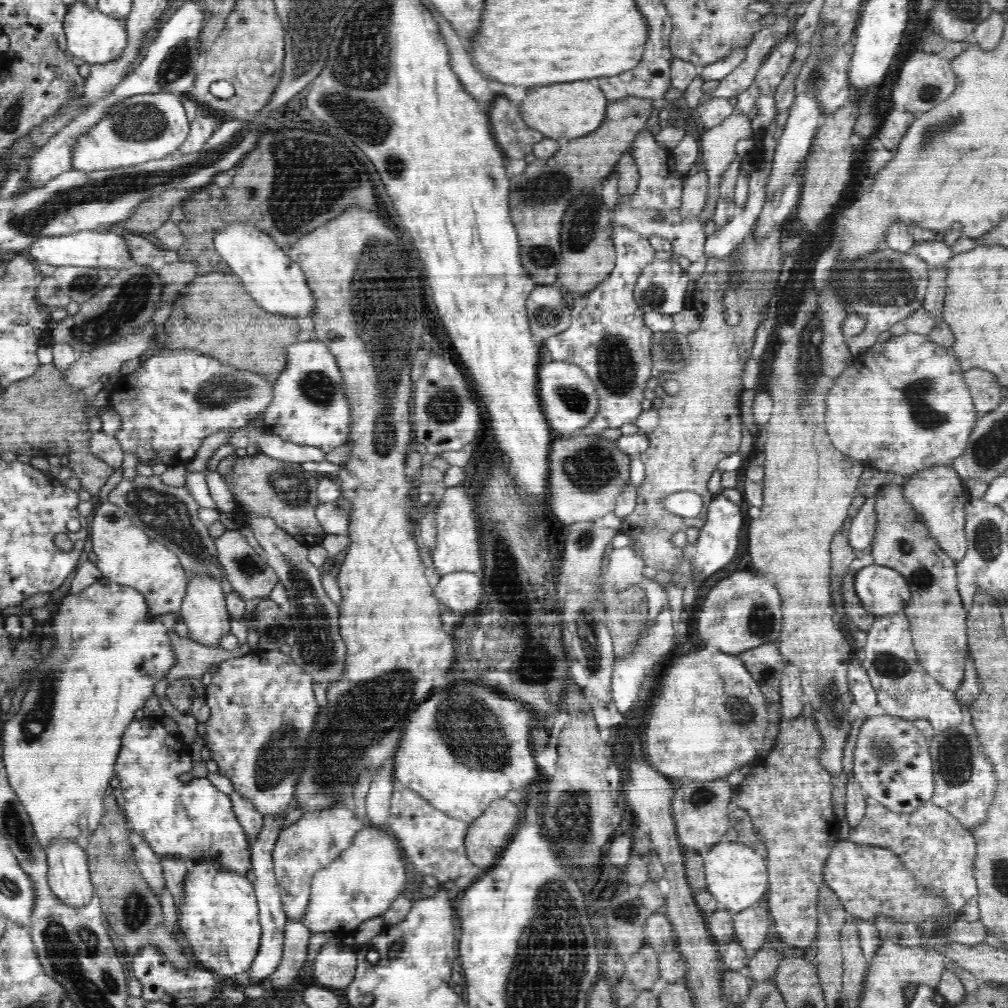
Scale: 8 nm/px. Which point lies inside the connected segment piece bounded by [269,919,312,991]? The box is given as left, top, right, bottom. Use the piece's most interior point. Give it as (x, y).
(297, 936)

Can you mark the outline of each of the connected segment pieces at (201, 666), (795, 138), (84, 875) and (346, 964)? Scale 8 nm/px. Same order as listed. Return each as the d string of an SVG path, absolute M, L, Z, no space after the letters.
M175 631L170 634L170 640L172 650L177 656L177 664L168 672L168 683L182 678L199 678L208 668L213 668L232 657L246 656L252 652L248 644L232 650L208 648L196 640L180 637Z
M800 94L800 96L795 96L794 102L792 102L792 106L788 110L789 116L782 130L782 135L777 139L775 151L773 152L772 168L765 188L766 199L768 199L768 196L772 196L774 192L784 190L784 186L788 186L788 182L790 182L792 174L796 172L798 164L801 164L802 160L805 160L809 154L814 136L816 136L814 130L818 126L820 127L824 120L824 114L817 105L813 94Z
M58 837L49 842L46 852L48 885L51 886L51 891L55 893L55 896L76 907L90 901L95 891L84 846L80 845L74 837Z
M334 940L325 943L312 964L316 982L324 987L345 989L355 975L356 953L350 946Z

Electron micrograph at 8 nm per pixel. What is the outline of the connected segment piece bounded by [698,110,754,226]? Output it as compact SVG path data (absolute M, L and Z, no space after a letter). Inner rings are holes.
M733 111L722 124L705 130L699 138L701 146L701 164L708 175L708 196L706 206L698 215L702 226L713 218L715 206L719 200L719 182L728 166L736 158L736 144L741 138L753 138L751 120L747 115Z

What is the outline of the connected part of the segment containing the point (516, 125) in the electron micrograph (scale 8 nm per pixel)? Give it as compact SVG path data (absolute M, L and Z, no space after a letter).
M496 98L490 108L490 128L494 130L494 138L499 149L506 154L505 158L524 158L536 142L544 140L542 132L528 128L518 114L518 106L506 98Z

